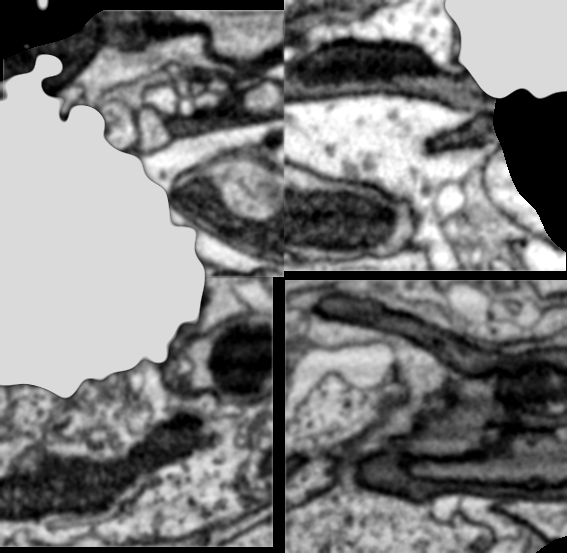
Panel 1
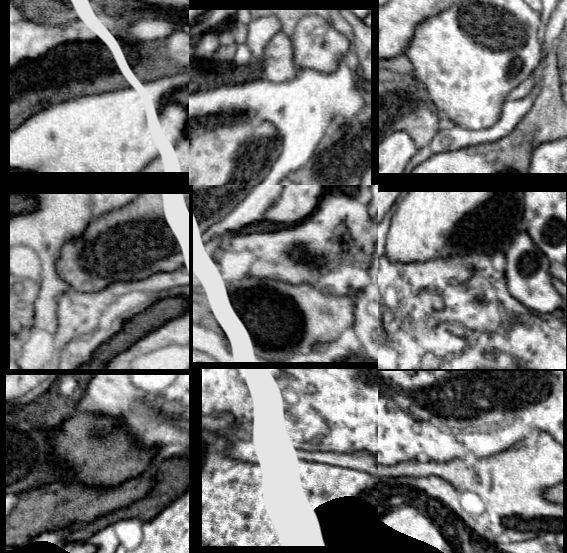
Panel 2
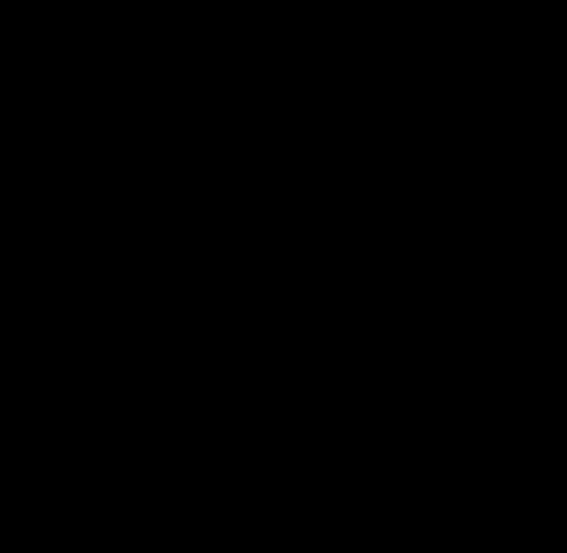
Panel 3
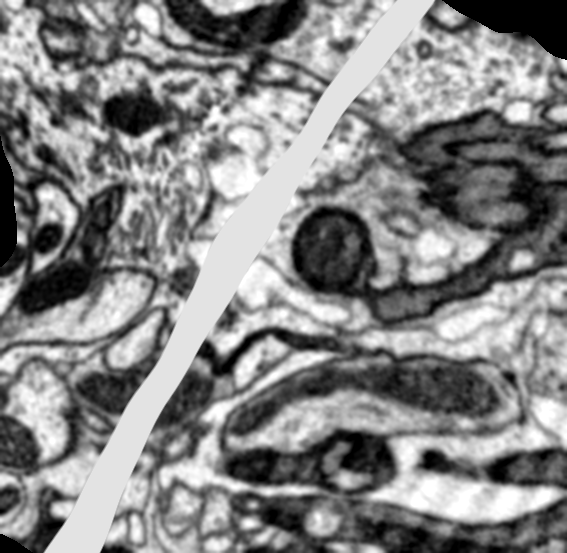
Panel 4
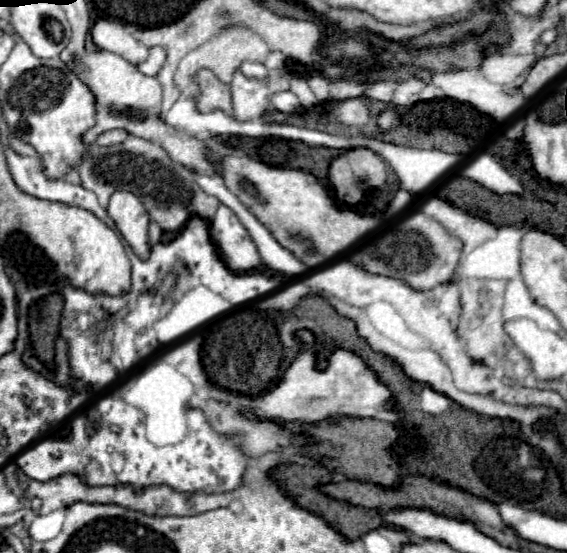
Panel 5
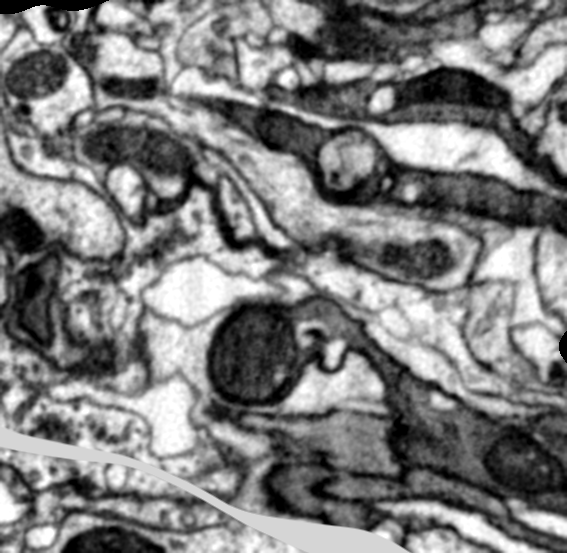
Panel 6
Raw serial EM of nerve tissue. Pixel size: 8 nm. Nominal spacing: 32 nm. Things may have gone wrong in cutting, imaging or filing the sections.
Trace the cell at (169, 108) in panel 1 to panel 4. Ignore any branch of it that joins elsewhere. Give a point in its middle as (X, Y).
(220, 543)

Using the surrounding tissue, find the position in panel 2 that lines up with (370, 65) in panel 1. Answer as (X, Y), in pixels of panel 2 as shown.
(51, 78)

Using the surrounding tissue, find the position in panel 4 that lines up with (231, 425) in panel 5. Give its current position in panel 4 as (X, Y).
(341, 180)

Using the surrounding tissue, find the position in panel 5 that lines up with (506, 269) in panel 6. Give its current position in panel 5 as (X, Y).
(492, 268)

